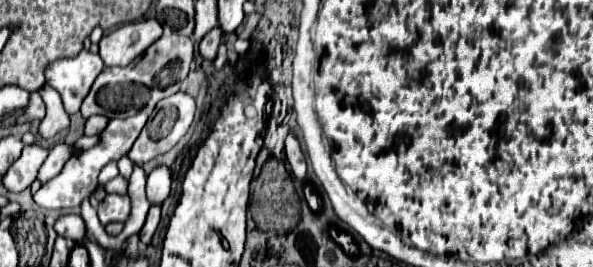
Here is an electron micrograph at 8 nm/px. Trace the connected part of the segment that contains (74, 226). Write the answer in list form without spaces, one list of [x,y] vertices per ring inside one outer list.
[[[61,215],[57,221],[55,221],[55,231],[65,237],[65,239],[71,239],[75,243],[83,243],[83,237],[85,237],[85,223],[79,215]]]

